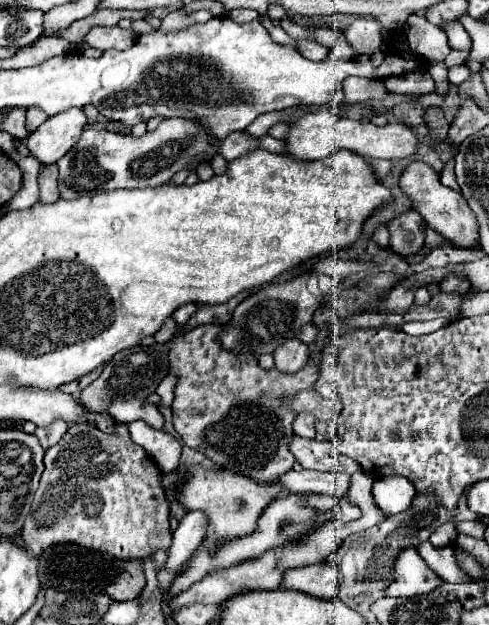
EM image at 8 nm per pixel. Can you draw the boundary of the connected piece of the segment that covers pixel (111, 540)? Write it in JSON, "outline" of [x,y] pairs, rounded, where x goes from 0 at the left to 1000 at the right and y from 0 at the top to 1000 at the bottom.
{"outline":[[[145,680],[141,690],[133,693],[129,706],[112,715],[104,715],[96,725],[92,725],[92,754],[88,754],[88,763],[84,763],[84,773],[80,773],[80,782],[72,789],[72,798],[67,798],[67,808],[63,808],[63,821],[59,827],[51,830],[51,840],[47,840],[47,862],[51,862],[51,875],[55,882],[76,891],[88,878],[96,878],[100,872],[112,872],[112,869],[157,869],[157,872],[170,872],[170,875],[182,875],[182,878],[194,878],[194,882],[211,882],[211,885],[223,885],[239,894],[301,894],[309,885],[317,885],[321,878],[342,878],[350,875],[350,850],[346,850],[346,808],[342,808],[342,798],[337,798],[337,789],[329,786],[329,770],[325,770],[325,747],[321,741],[313,738],[313,731],[305,731],[305,725],[276,712],[268,706],[268,699],[260,699],[260,680],[243,680],[239,693],[231,696],[211,696],[211,690],[194,686],[194,680]]]}

